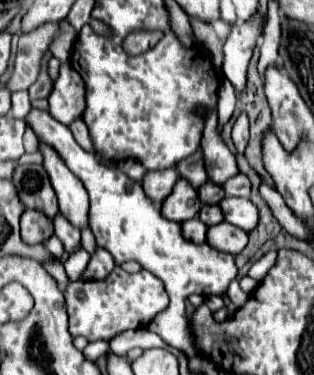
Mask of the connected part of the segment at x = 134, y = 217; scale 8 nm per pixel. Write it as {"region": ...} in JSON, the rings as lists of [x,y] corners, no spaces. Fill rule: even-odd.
{"region":[[[32,107],[26,117],[26,123],[36,133],[38,141],[52,147],[60,155],[60,159],[64,159],[66,167],[84,183],[90,195],[90,229],[96,237],[98,247],[106,249],[112,255],[116,265],[122,265],[124,261],[138,261],[144,269],[148,269],[150,273],[154,273],[164,281],[164,287],[170,295],[170,305],[168,309],[164,309],[162,315],[152,319],[148,329],[158,333],[170,347],[176,347],[188,353],[190,357],[196,353],[200,359],[206,359],[194,347],[190,319],[186,315],[186,299],[192,293],[220,295],[225,306],[228,307],[228,317],[232,317],[237,307],[230,303],[226,291],[230,281],[236,277],[234,257],[216,251],[206,243],[202,245],[188,243],[188,239],[184,239],[180,233],[180,225],[160,215],[160,207],[154,205],[154,201],[150,201],[144,195],[144,189],[138,181],[132,181],[120,169],[104,167],[96,159],[96,155],[84,151],[72,137],[72,131],[66,125],[52,119],[48,111],[40,111]]]}

